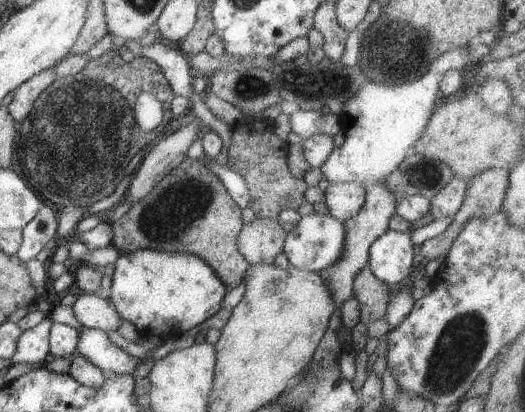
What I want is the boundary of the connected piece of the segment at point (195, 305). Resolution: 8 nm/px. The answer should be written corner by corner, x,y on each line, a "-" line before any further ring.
142,249
119,253
113,262
108,300
119,316
136,327
141,337
157,334
170,326
170,334
180,334
214,316
227,293
214,270
190,252

